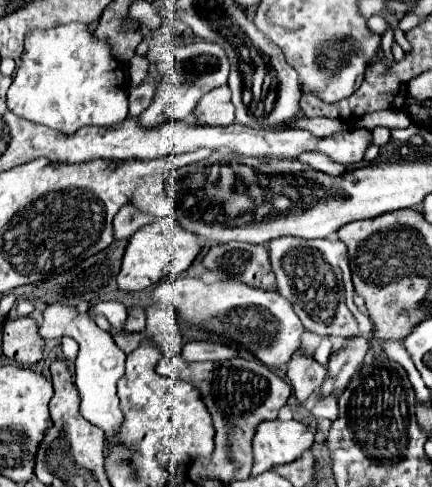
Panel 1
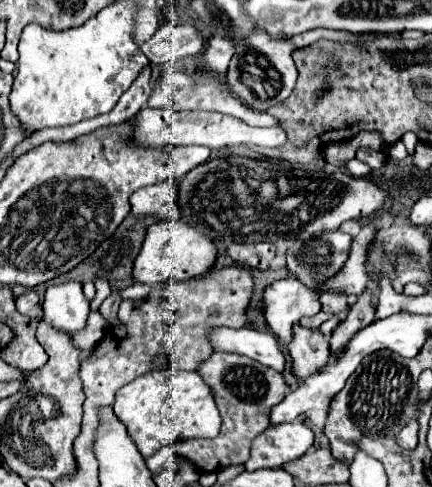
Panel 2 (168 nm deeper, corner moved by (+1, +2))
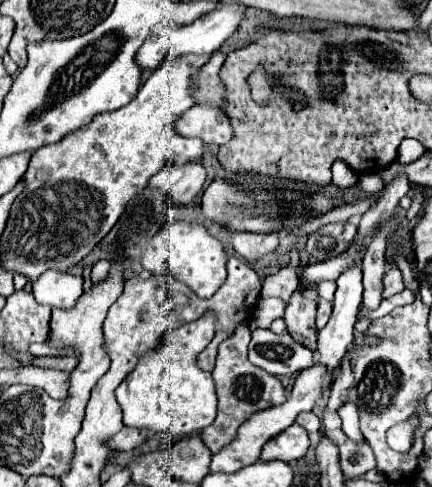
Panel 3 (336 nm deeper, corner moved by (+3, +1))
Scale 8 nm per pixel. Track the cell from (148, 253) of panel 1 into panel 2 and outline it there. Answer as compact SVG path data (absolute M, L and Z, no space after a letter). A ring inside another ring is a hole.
M162 220L148 228L144 246L134 262L134 280L142 284L174 282L204 276L216 264L218 250L210 238L200 234L196 228L182 220Z

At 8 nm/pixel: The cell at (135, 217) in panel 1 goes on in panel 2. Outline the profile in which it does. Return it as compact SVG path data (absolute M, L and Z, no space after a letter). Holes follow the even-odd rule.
M180 178L152 184L152 186L144 186L144 188L136 190L130 196L130 204L132 204L130 212L136 216L152 214L152 216L158 216L160 220L180 218L178 186L180 186Z

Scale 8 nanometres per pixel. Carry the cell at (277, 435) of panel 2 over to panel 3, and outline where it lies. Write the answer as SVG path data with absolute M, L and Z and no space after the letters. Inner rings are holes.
M298 423L290 425L276 437L272 437L260 453L260 461L292 461L292 459L302 459L310 447L310 439L304 427Z

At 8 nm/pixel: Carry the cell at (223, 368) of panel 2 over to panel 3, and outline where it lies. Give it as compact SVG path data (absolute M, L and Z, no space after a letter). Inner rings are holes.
M260 297L254 305L248 307L246 311L246 317L244 321L236 327L234 335L228 337L220 351L218 351L218 357L216 357L216 367L212 371L212 377L214 377L214 383L216 383L216 395L218 395L218 417L214 421L214 425L210 429L204 429L200 433L204 445L210 449L210 453L218 453L222 447L230 445L230 441L234 441L236 433L238 433L238 427L250 419L252 413L256 411L262 411L266 407L272 407L272 405L282 405L286 401L286 391L284 391L284 385L280 383L278 377L266 373L264 369L258 369L256 365L252 365L248 361L248 353L246 353L246 347L250 343L250 333L254 329L258 329L258 305L260 305Z

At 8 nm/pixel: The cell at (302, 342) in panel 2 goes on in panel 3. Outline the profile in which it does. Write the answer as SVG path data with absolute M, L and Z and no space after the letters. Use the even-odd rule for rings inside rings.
M300 285L294 295L290 297L288 301L288 307L286 307L286 315L284 315L284 321L286 321L286 327L288 327L288 333L292 335L292 339L296 343L302 343L304 347L308 349L316 349L318 347L318 329L314 325L314 317L316 317L316 303L310 301L310 299L304 299L300 295L304 287Z

